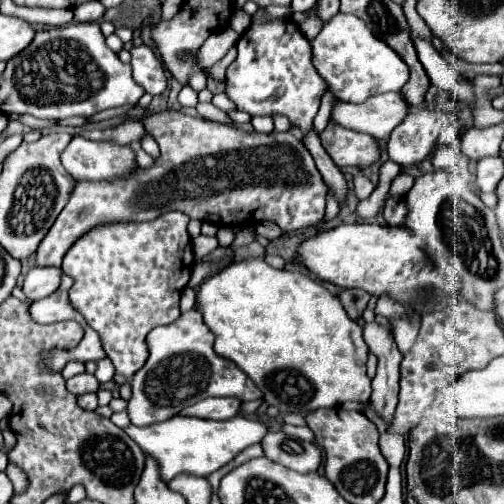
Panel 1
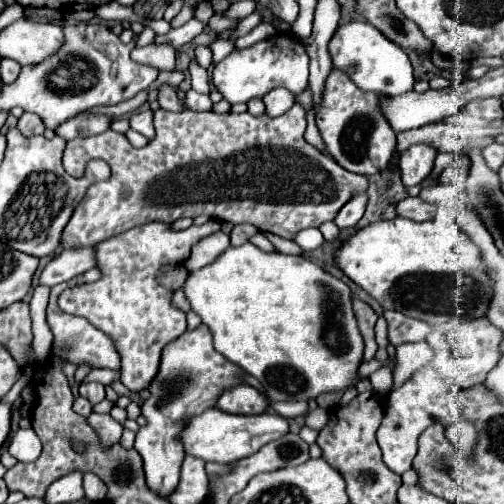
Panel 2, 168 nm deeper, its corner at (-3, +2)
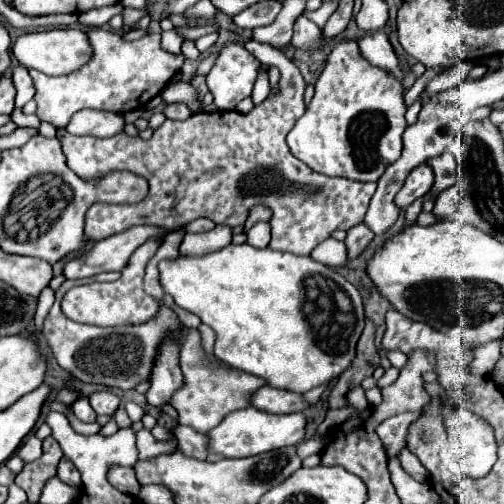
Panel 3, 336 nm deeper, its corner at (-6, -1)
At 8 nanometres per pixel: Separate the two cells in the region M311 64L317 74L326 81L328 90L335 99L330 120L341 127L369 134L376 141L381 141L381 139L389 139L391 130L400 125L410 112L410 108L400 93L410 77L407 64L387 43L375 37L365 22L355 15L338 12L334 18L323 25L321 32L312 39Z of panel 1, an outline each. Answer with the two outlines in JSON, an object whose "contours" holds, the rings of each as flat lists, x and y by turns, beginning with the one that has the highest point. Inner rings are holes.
{"contours":[[[338,12,334,15,334,18,327,21,321,28,321,32,312,39,311,64,316,69,317,74,326,81,333,98,336,101,349,103,362,103,375,95,400,92,410,77,407,64,399,58,399,55,387,43,375,37,362,19,342,12]],[[389,92,363,101,333,102,330,120,341,127,369,134,376,141,389,139,391,130,410,112,400,92]]]}

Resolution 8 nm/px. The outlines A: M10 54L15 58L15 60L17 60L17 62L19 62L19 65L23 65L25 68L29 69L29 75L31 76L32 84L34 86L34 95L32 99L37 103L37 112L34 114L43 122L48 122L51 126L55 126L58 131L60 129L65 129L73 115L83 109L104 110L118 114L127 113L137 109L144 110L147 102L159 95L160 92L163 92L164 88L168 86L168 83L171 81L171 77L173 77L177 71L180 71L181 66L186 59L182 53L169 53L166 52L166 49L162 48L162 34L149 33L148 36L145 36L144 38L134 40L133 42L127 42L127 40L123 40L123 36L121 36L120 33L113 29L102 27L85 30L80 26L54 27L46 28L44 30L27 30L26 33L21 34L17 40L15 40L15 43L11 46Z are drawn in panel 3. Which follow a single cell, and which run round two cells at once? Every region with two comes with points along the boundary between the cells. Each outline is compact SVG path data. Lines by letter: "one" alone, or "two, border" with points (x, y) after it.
A: two, border (86, 30), (91, 52), (84, 63), (70, 72), (57, 75), (29, 69)

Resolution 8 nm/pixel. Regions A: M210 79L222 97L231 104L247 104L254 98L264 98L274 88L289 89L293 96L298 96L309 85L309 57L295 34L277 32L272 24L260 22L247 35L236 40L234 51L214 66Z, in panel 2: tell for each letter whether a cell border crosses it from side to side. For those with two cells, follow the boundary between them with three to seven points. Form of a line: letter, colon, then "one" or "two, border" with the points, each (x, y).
A: two, border (276, 31), (272, 36), (258, 40), (247, 47), (235, 49)

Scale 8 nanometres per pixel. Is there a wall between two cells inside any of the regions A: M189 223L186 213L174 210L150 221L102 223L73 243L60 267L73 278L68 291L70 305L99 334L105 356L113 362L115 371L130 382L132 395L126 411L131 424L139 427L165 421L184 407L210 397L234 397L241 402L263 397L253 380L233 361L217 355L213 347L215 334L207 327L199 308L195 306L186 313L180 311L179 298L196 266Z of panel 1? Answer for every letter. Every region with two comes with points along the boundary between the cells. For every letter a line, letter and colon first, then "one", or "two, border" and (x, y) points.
A: two, border (180, 312), (174, 320), (167, 324), (158, 324), (146, 335), (147, 357), (128, 380)

